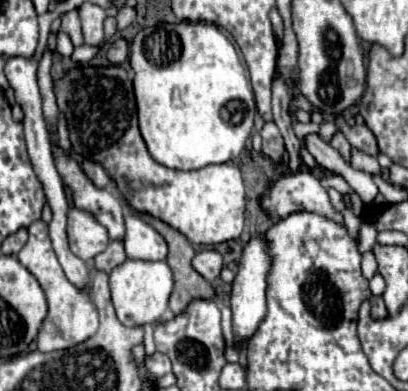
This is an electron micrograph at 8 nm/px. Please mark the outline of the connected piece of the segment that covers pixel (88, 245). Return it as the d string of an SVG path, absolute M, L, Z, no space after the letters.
M77 208L67 214L67 236L71 252L85 262L91 262L109 244L107 230L89 212Z

